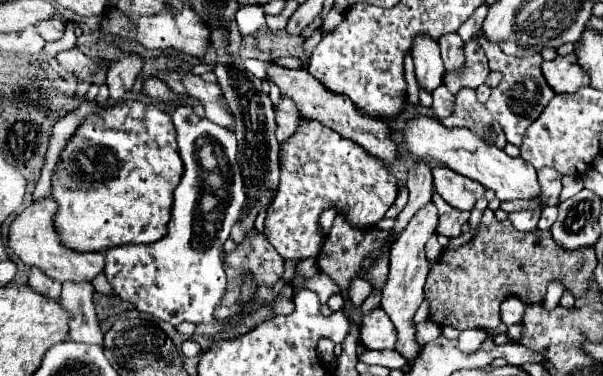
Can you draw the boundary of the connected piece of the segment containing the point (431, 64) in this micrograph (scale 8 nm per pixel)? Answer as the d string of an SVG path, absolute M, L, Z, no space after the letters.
M428 34L416 36L412 44L412 58L420 86L432 92L436 86L442 84L444 64L440 56L440 46L434 38L428 38Z

